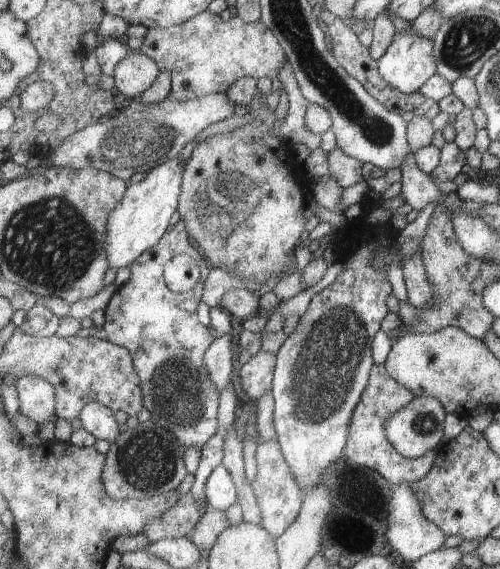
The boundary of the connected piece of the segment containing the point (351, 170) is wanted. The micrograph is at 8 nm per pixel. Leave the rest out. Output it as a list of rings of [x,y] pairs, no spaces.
[[[339,147],[328,153],[328,167],[331,177],[344,189],[358,185],[368,178],[365,163],[345,154]]]

